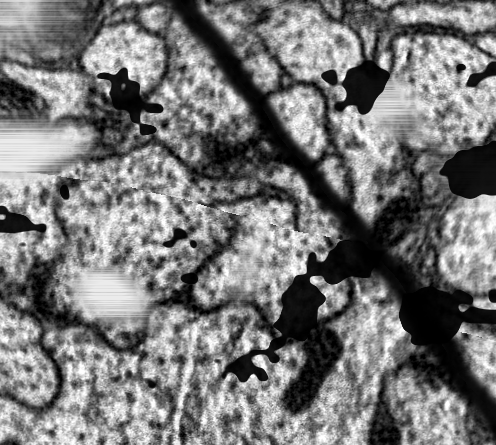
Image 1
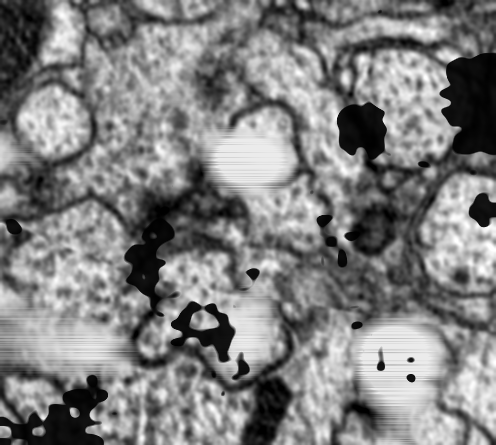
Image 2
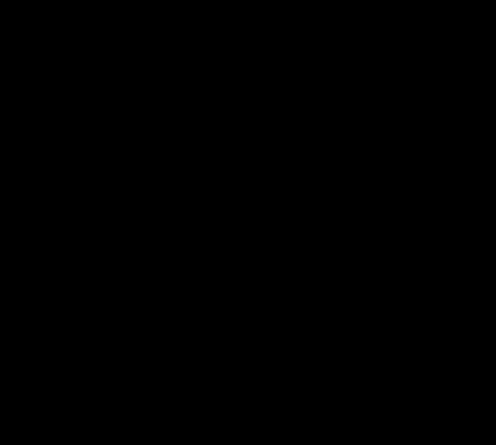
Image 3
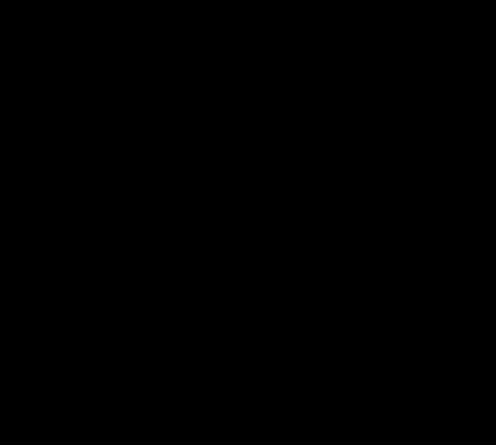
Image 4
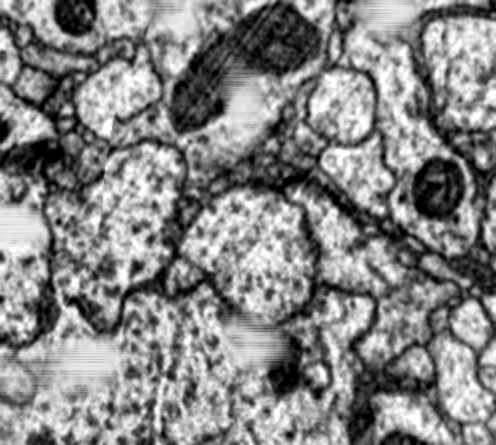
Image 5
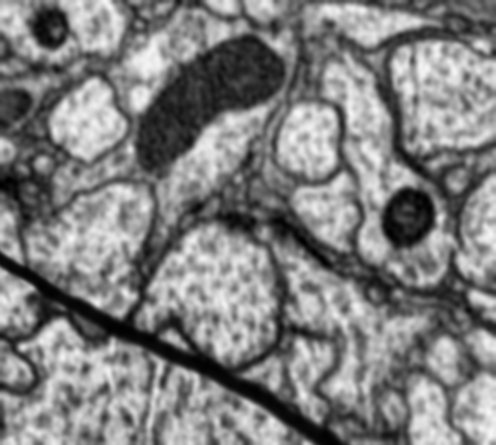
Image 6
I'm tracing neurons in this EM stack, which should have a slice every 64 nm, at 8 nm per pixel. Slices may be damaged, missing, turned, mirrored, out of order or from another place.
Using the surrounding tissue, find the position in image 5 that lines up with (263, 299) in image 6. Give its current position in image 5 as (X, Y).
(297, 256)

